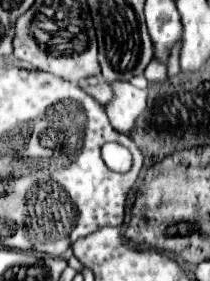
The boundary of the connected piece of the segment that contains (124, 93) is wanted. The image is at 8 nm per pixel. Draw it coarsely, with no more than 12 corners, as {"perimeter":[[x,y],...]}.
{"perimeter":[[113,83],[105,107],[117,131],[133,135],[145,113],[147,91]]}

